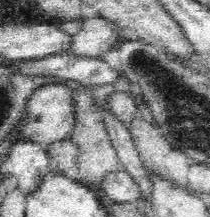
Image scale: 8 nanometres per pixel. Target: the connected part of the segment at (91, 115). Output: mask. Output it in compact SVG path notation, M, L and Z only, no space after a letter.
M74 88L77 93L75 98L76 110L76 124L73 132L71 132L69 139L79 145L79 154L76 158L76 164L73 172L76 173L80 181L84 181L86 185L92 185L100 188L110 172L117 172L122 169L117 149L111 143L108 128L102 120L102 114L99 107L96 105L94 98L88 93L85 94L85 88Z

